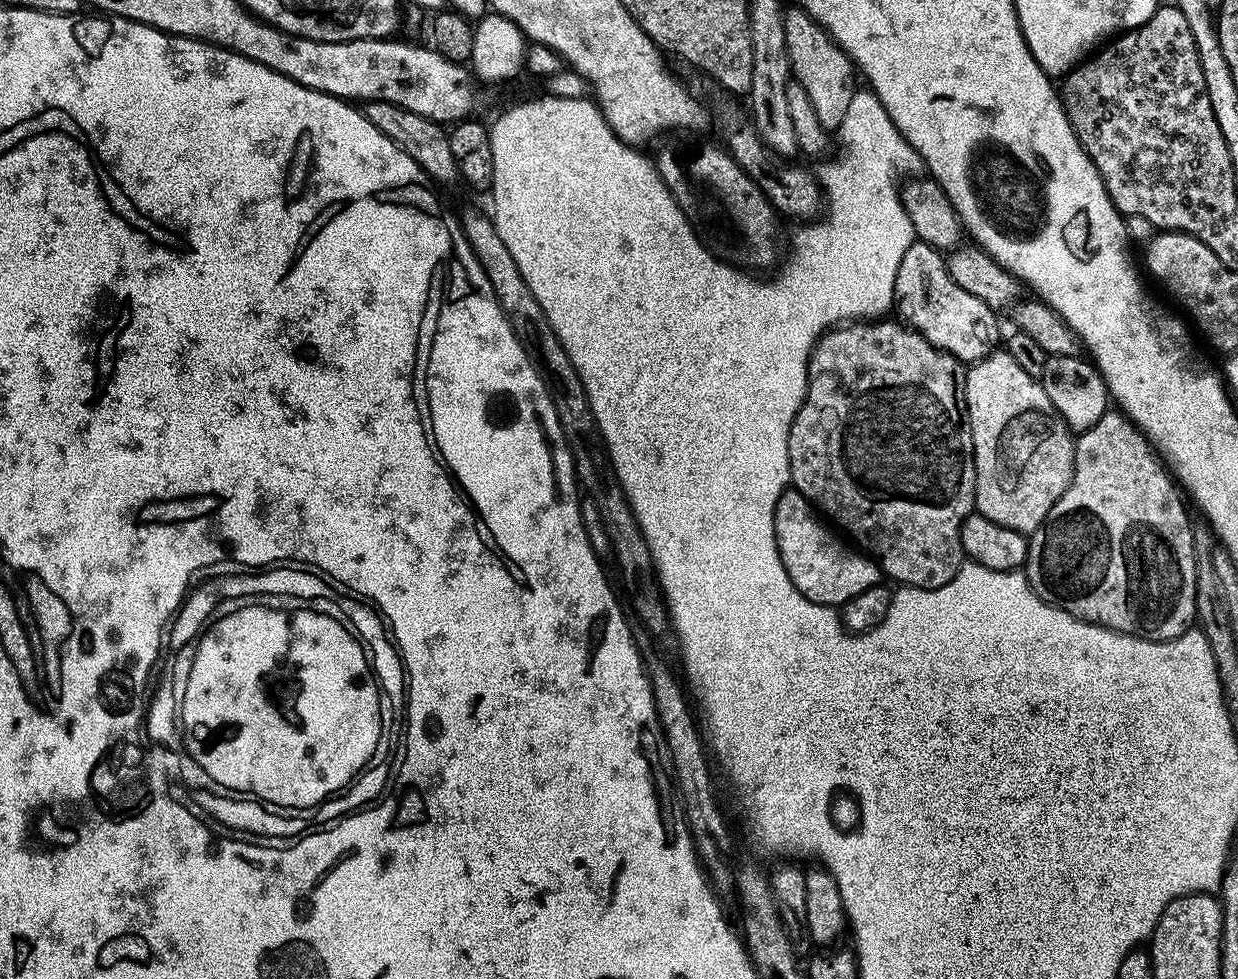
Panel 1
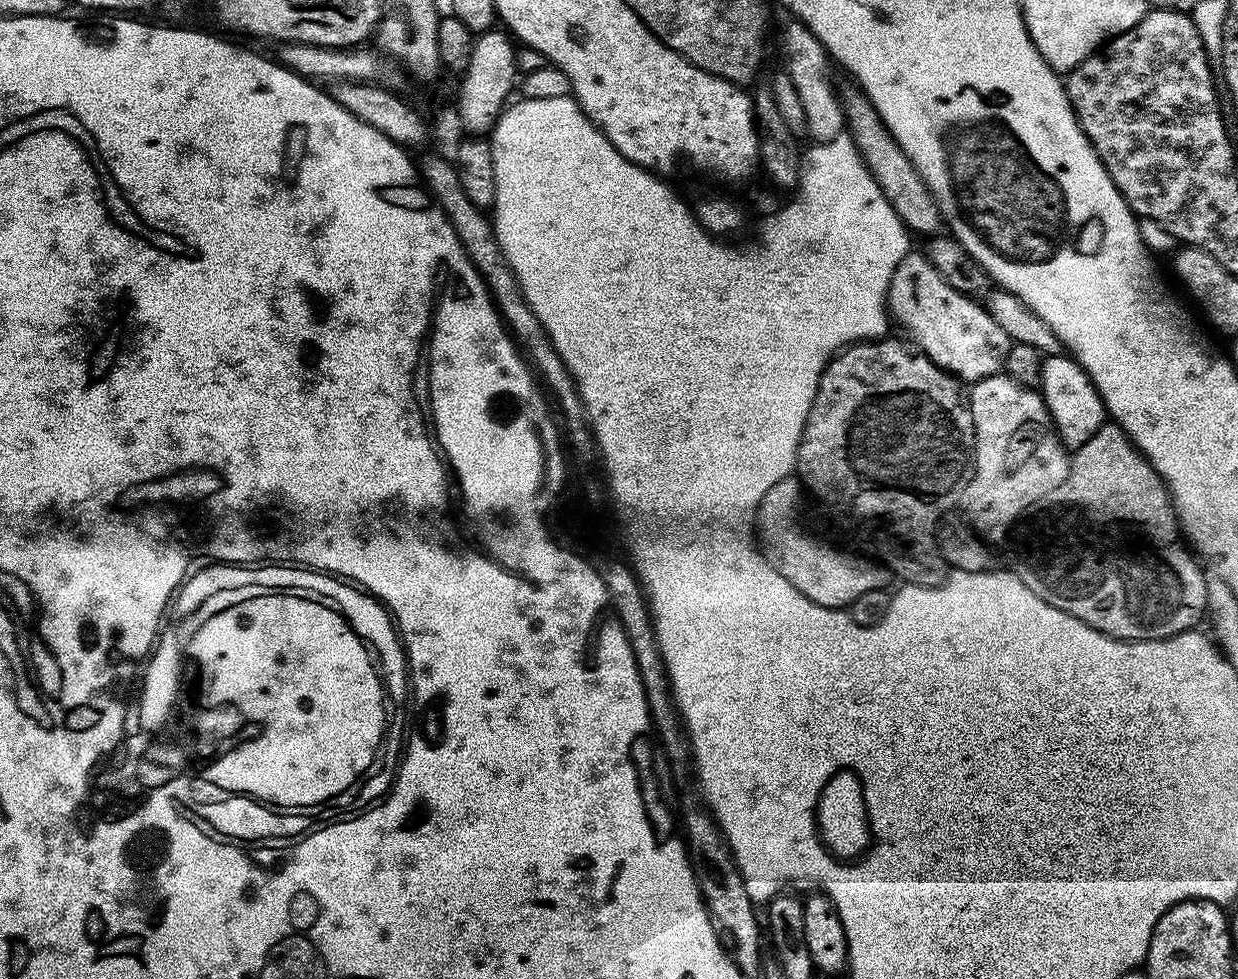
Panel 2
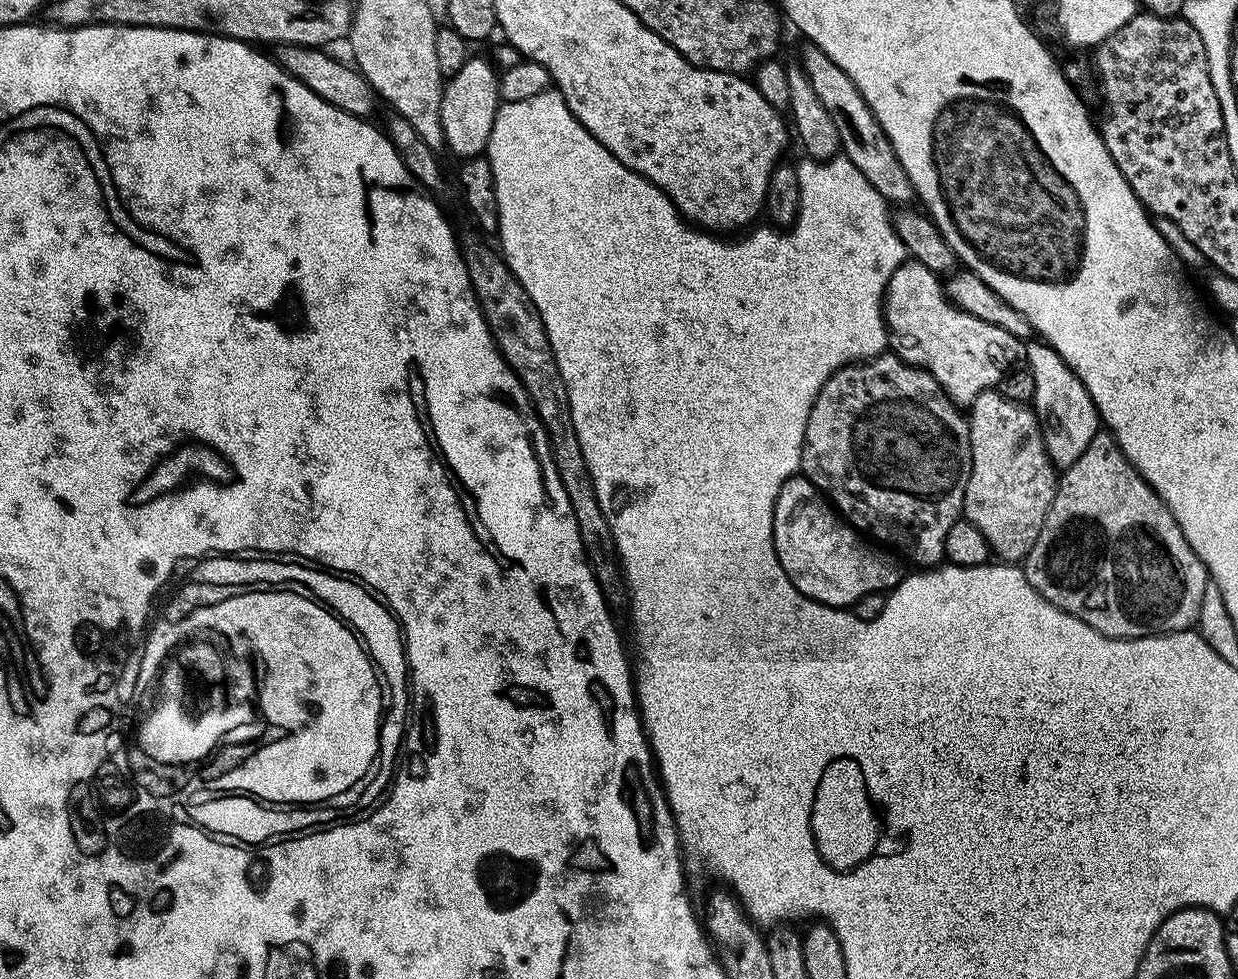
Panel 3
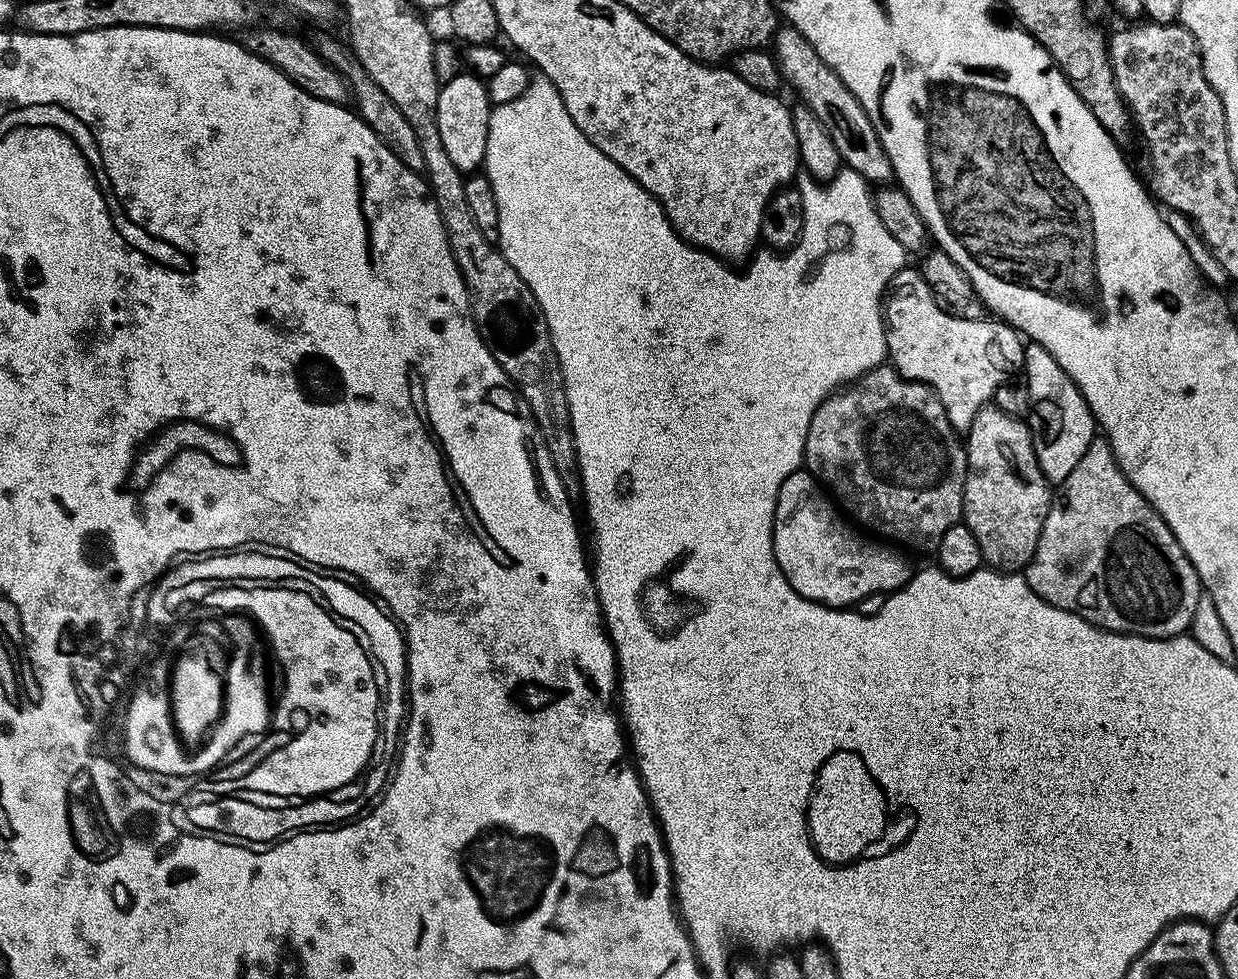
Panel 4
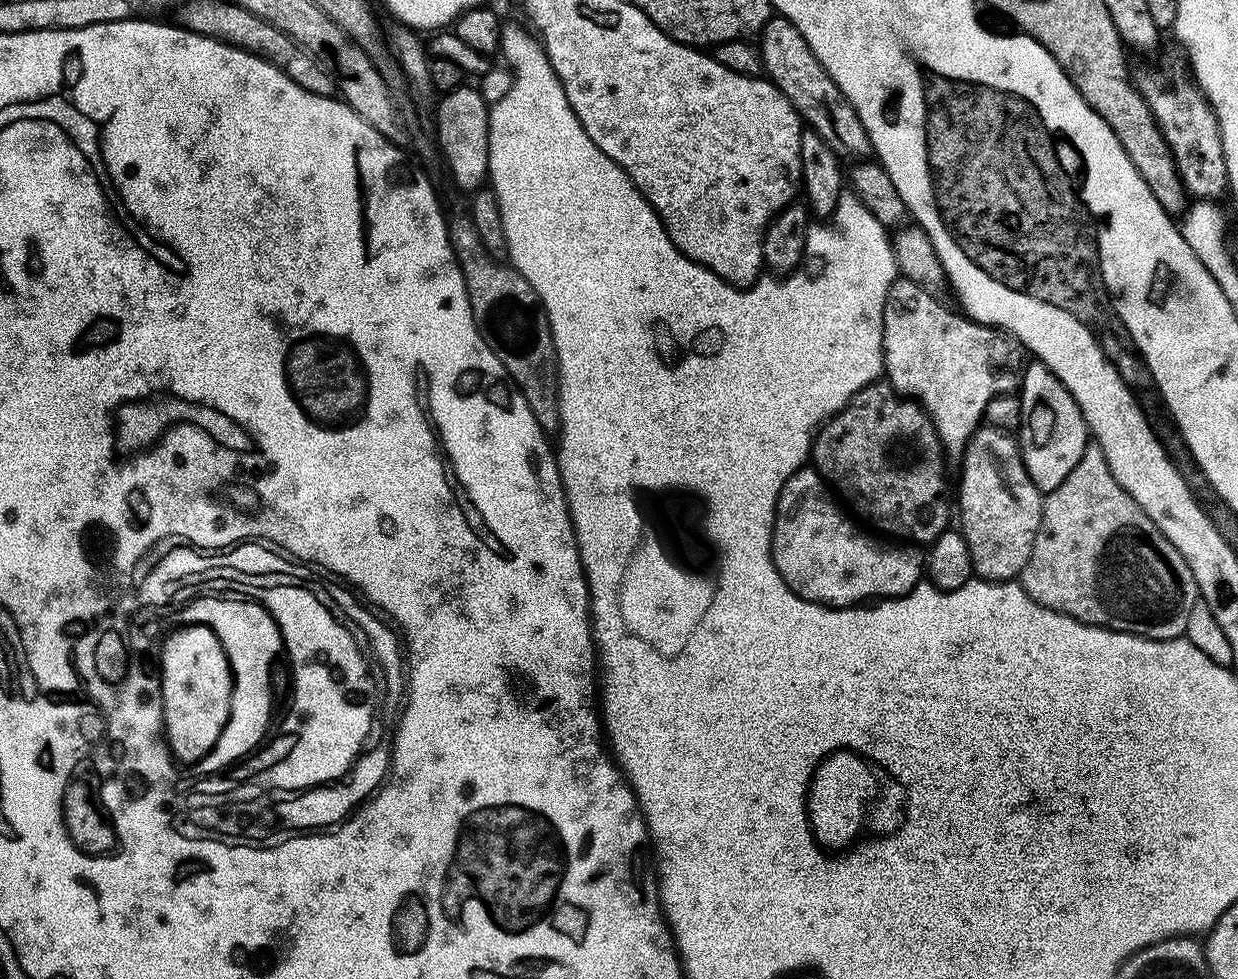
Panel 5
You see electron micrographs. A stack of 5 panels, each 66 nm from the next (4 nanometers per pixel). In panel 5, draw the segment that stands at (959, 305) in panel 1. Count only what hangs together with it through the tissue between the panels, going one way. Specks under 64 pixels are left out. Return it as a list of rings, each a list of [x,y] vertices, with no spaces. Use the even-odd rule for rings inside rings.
[[[898,278],[892,283],[884,303],[883,375],[899,396],[907,396],[928,411],[945,453],[949,457],[960,458],[972,435],[981,427],[986,402],[995,396],[1015,393],[1019,389],[1026,359],[1021,344],[1007,332],[990,328],[987,324],[978,324],[963,314],[955,316],[948,306],[926,294],[926,290],[914,286],[914,282]]]

